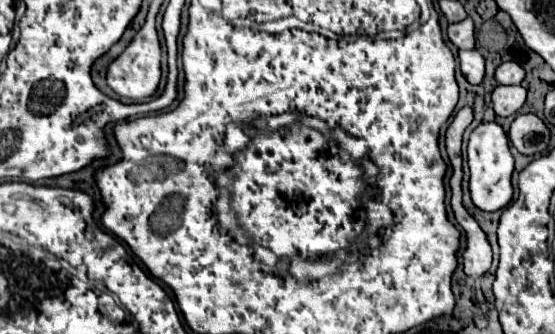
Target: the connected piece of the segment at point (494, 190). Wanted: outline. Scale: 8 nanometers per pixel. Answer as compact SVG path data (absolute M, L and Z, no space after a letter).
M484 122L474 128L468 140L468 168L470 168L470 196L476 208L484 212L496 212L504 208L512 200L512 172L514 172L514 158L510 154L508 138L504 130L496 122Z

